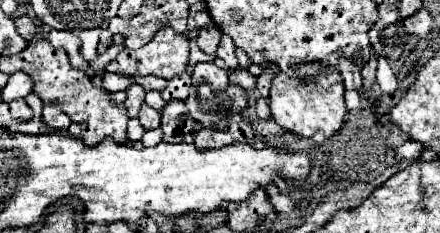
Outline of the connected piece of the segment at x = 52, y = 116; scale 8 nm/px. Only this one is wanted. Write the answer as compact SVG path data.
M43 106L43 122L49 130L67 130L71 120L61 112L59 106Z

